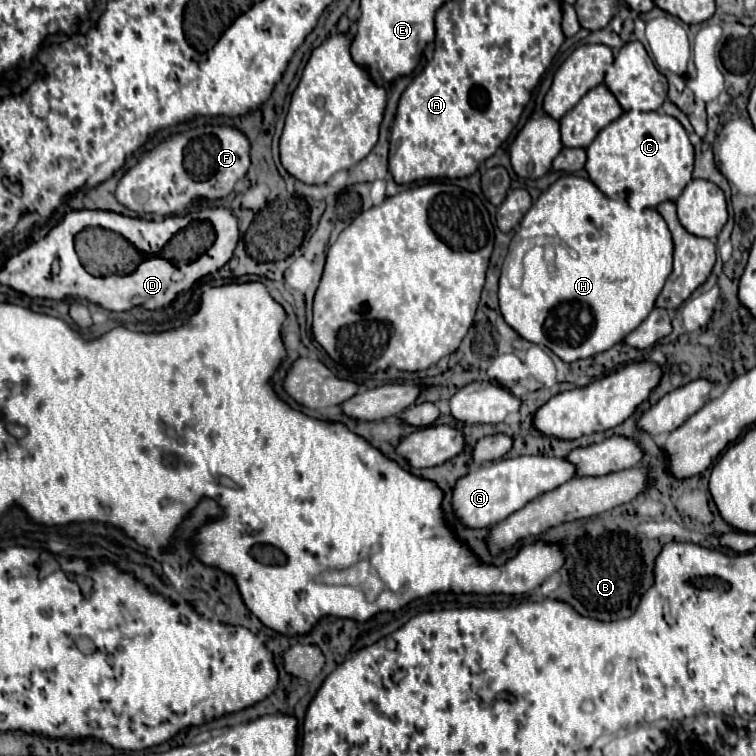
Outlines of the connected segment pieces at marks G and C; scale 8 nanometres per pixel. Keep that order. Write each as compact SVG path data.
M537 455L537 457L491 461L477 469L469 469L467 475L457 479L451 497L453 513L463 527L483 529L495 525L497 521L503 521L505 517L509 517L509 513L515 513L525 503L533 501L533 497L539 497L541 493L555 489L557 485L563 485L565 481L573 479L573 475L575 475L575 467L559 457Z
M627 111L609 123L587 147L585 171L589 179L611 199L625 199L631 207L653 209L663 201L675 201L692 180L694 148L683 125L659 111Z

